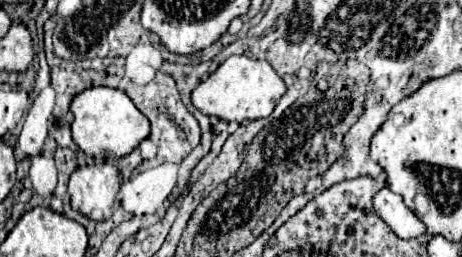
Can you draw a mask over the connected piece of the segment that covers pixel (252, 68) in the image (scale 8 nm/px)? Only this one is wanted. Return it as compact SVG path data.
M229 56L207 80L203 80L191 92L191 102L205 116L217 116L221 120L227 122L235 120L241 124L243 120L267 118L283 94L285 94L285 82L279 78L279 74L267 60Z

